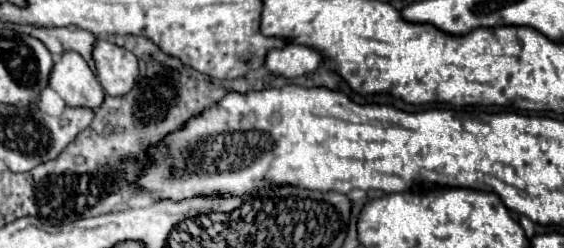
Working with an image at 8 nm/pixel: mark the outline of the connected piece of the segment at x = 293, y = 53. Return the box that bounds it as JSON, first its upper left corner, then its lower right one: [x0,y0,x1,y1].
[265,43,323,79]

